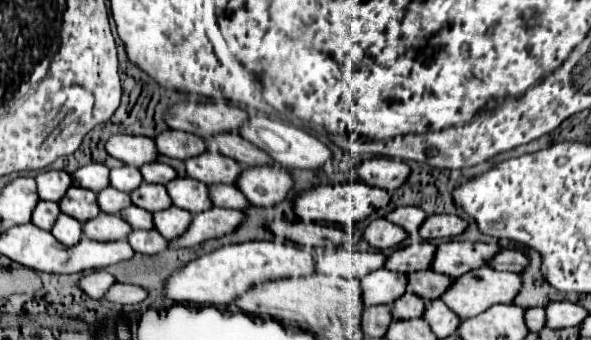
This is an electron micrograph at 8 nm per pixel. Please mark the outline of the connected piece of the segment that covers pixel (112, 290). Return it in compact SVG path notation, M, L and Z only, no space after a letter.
M113 283L105 295L101 297L101 301L107 303L119 303L119 305L137 305L147 297L147 291L141 287L133 287L133 285L125 285L125 283Z

